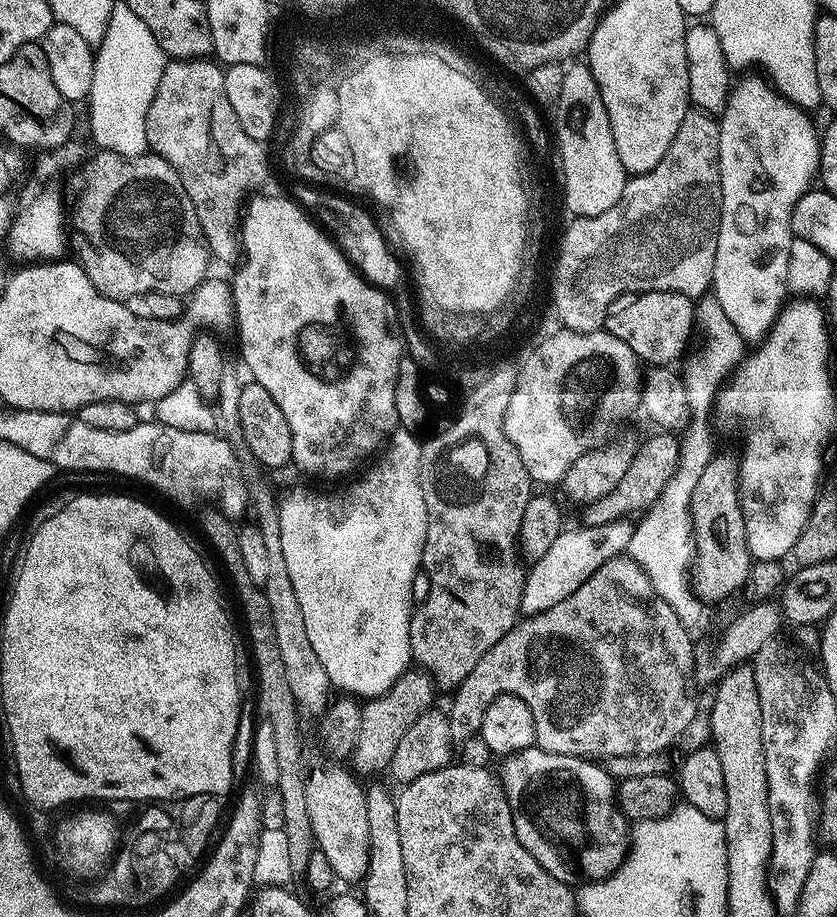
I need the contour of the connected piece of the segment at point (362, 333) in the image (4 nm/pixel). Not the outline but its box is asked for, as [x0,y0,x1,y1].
[230,194,406,480]

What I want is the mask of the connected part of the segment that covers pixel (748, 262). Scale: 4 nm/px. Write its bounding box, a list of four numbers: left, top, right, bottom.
[711,75,821,342]

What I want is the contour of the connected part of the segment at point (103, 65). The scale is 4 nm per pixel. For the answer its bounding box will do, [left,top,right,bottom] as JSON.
[86,2,166,156]

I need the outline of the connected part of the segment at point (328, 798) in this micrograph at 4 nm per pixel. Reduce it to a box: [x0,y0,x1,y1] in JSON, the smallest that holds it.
[306,767,370,885]

